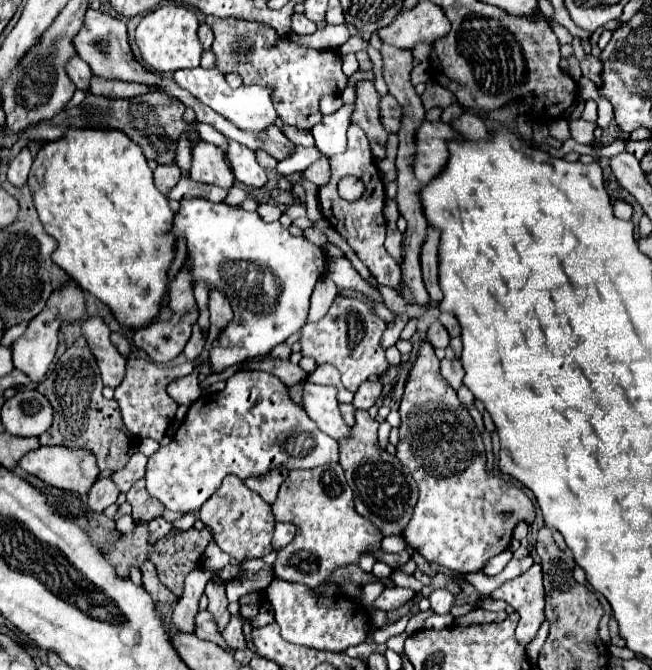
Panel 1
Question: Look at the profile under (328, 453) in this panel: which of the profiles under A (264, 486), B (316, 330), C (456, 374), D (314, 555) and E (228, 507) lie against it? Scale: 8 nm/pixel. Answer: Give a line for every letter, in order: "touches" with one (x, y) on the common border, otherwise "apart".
A: touches (267, 472)
B: apart
C: apart
D: touches (313, 466)
E: touches (219, 486)

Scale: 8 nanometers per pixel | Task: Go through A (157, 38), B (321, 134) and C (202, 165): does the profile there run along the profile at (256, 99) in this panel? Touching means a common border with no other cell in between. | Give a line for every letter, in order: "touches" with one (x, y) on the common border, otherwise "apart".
A: touches (184, 68)
B: apart
C: apart

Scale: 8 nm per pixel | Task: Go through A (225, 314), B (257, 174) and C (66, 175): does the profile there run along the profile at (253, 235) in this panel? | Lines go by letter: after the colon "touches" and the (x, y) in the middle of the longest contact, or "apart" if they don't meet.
A: touches (225, 295)
B: apart
C: touches (170, 228)

